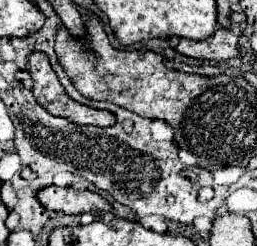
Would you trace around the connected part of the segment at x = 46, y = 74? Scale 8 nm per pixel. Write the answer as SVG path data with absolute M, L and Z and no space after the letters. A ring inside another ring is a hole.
M36 51L28 57L28 71L34 79L32 93L36 101L52 115L64 117L76 125L96 125L96 127L110 127L114 123L114 115L110 111L98 111L86 105L76 103L70 99L60 85L48 55Z

